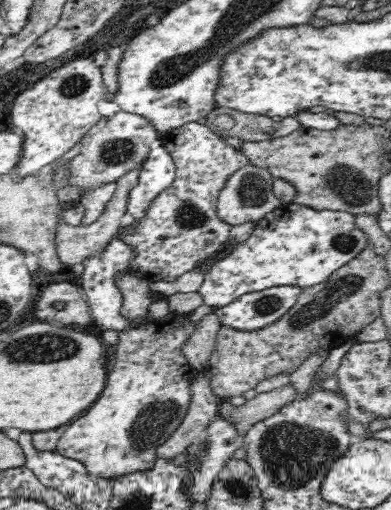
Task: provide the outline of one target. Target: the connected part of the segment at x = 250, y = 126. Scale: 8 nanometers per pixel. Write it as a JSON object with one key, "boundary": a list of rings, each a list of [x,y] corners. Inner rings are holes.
{"boundary":[[[216,107],[206,116],[205,125],[209,127],[217,136],[223,138],[240,138],[244,142],[261,142],[272,138],[283,138],[294,130],[301,127],[300,121],[293,116],[286,116],[279,122],[275,122],[269,116],[260,114],[246,114],[231,108]],[[228,114],[234,118],[232,128],[216,130],[216,116]]]}

